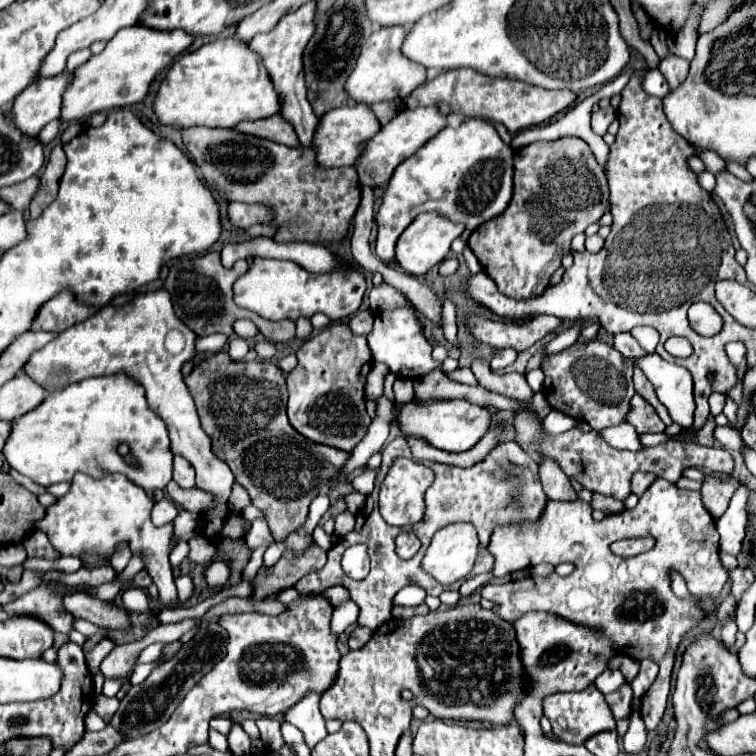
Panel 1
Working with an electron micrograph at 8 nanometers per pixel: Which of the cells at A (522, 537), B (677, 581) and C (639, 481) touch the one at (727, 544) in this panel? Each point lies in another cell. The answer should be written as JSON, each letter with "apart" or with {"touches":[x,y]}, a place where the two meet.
{"A":{"touches":[718,536]},"B":"apart","C":"apart"}

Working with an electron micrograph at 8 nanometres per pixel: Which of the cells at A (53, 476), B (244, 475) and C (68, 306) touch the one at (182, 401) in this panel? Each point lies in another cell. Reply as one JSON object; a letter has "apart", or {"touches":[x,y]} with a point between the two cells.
{"A":{"touches":[136,384]},"B":{"touches":[206,433]},"C":{"touches":[79,321]}}

